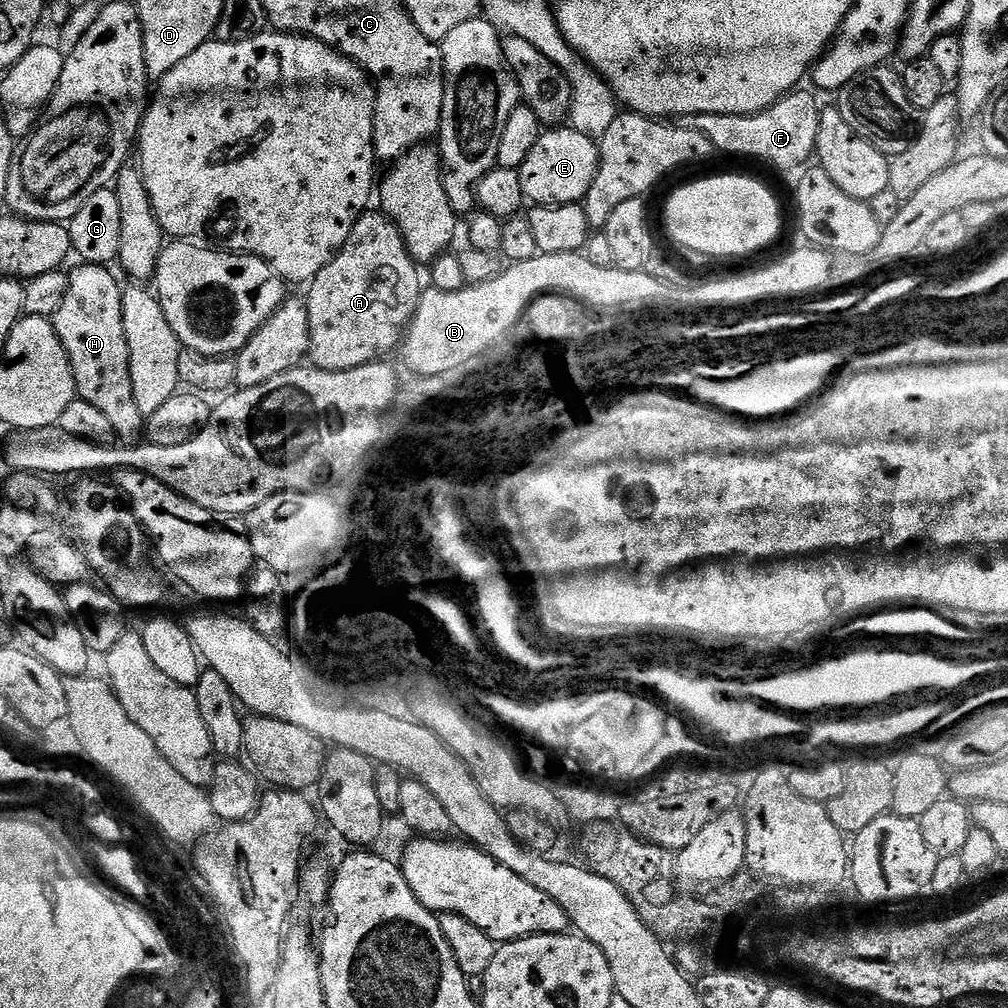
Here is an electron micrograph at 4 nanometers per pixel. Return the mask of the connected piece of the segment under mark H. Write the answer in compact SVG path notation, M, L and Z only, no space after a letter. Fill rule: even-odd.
M81 263L80 268L71 269L68 278L68 289L66 294L62 298L62 306L58 306L56 315L51 317L54 330L58 334L58 338L62 342L62 346L66 350L66 358L70 358L70 370L74 374L74 382L76 383L76 395L81 400L90 402L90 406L96 407L98 410L102 410L102 415L110 422L110 426L114 426L114 434L116 440L124 446L135 446L141 443L142 437L146 432L146 417L140 413L137 404L134 402L134 394L132 393L132 383L130 382L130 350L128 349L128 343L126 342L126 330L124 329L124 311L122 310L122 298L124 297L124 288L122 284L116 281L116 276L107 267L98 264L86 264Z

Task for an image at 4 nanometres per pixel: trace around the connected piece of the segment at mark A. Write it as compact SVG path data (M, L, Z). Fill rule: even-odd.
M365 211L356 221L354 230L350 230L350 238L346 238L339 254L311 280L307 289L309 292L306 303L310 314L308 356L311 363L322 370L354 370L363 364L377 363L381 358L387 357L384 356L387 352L395 353L420 304L421 269L408 253L406 242L395 222L385 216L383 211L372 211Z

